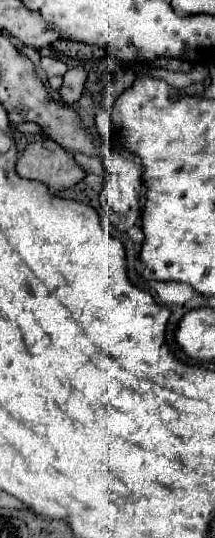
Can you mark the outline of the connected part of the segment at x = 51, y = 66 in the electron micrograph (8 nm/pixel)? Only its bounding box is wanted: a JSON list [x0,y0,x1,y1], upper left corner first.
[41,58,67,80]

